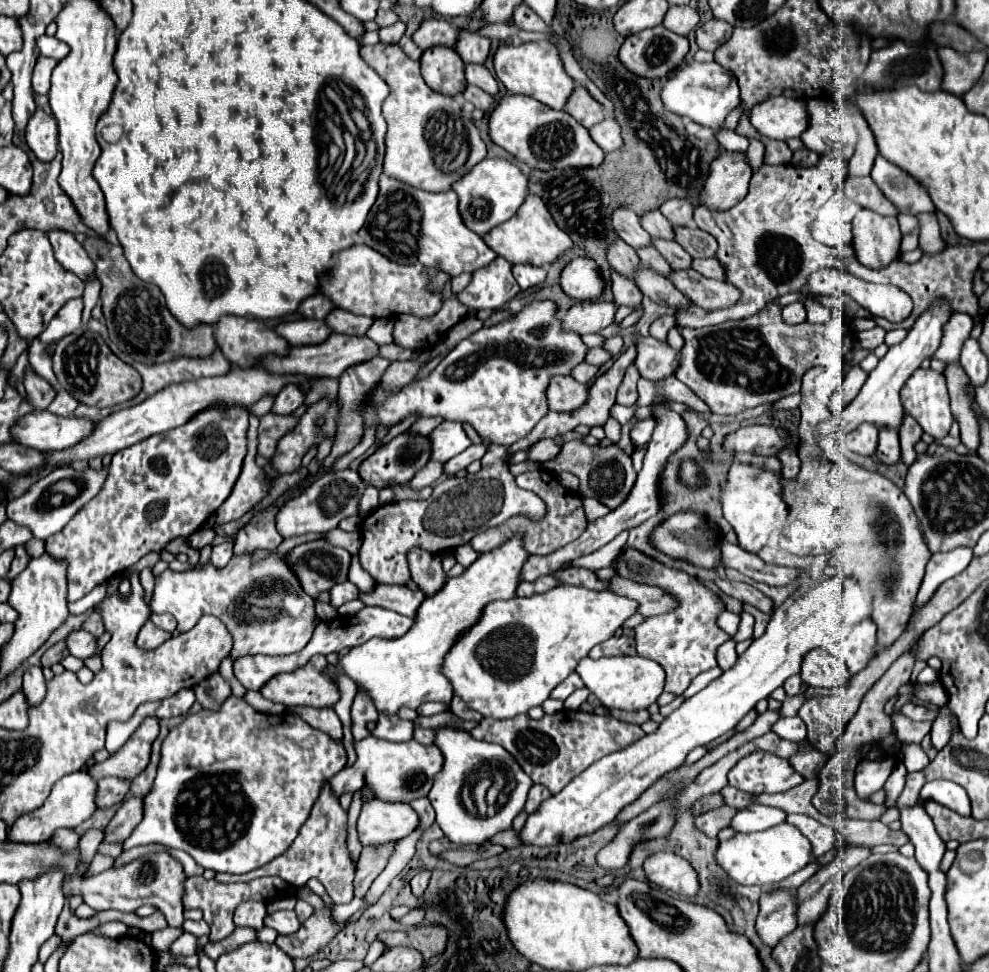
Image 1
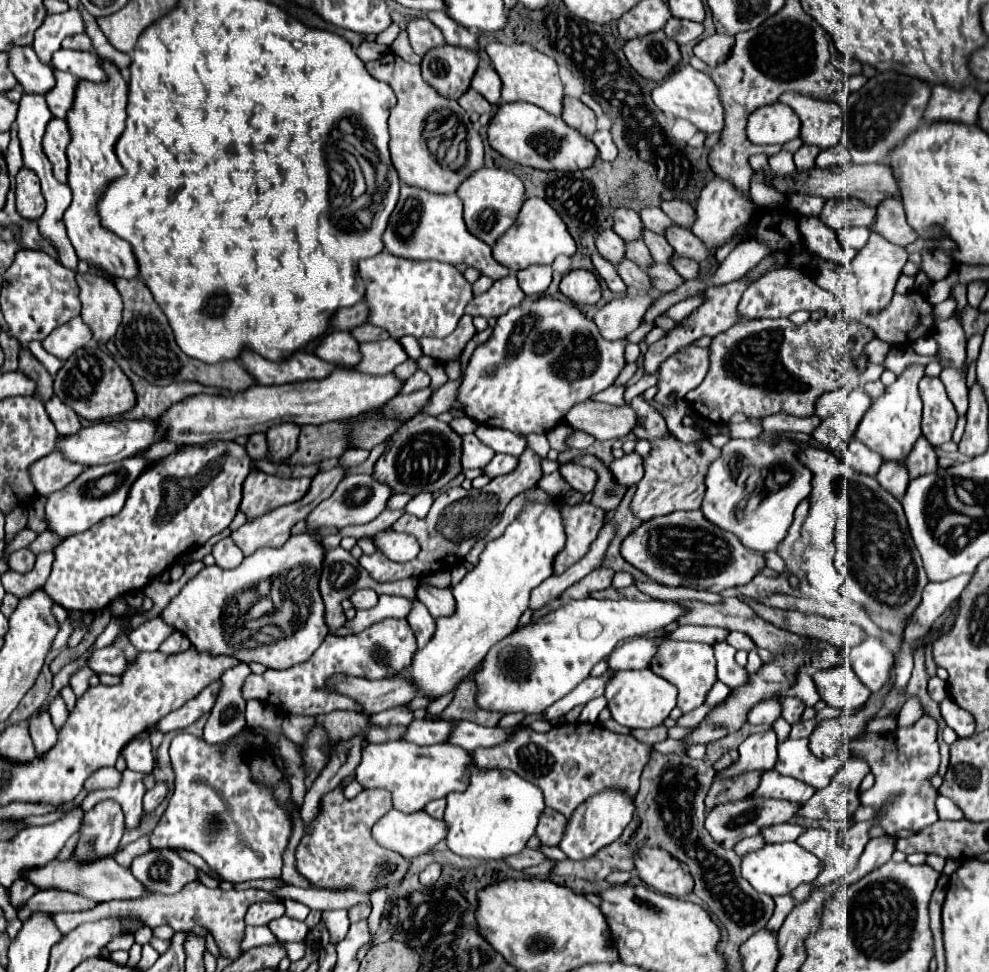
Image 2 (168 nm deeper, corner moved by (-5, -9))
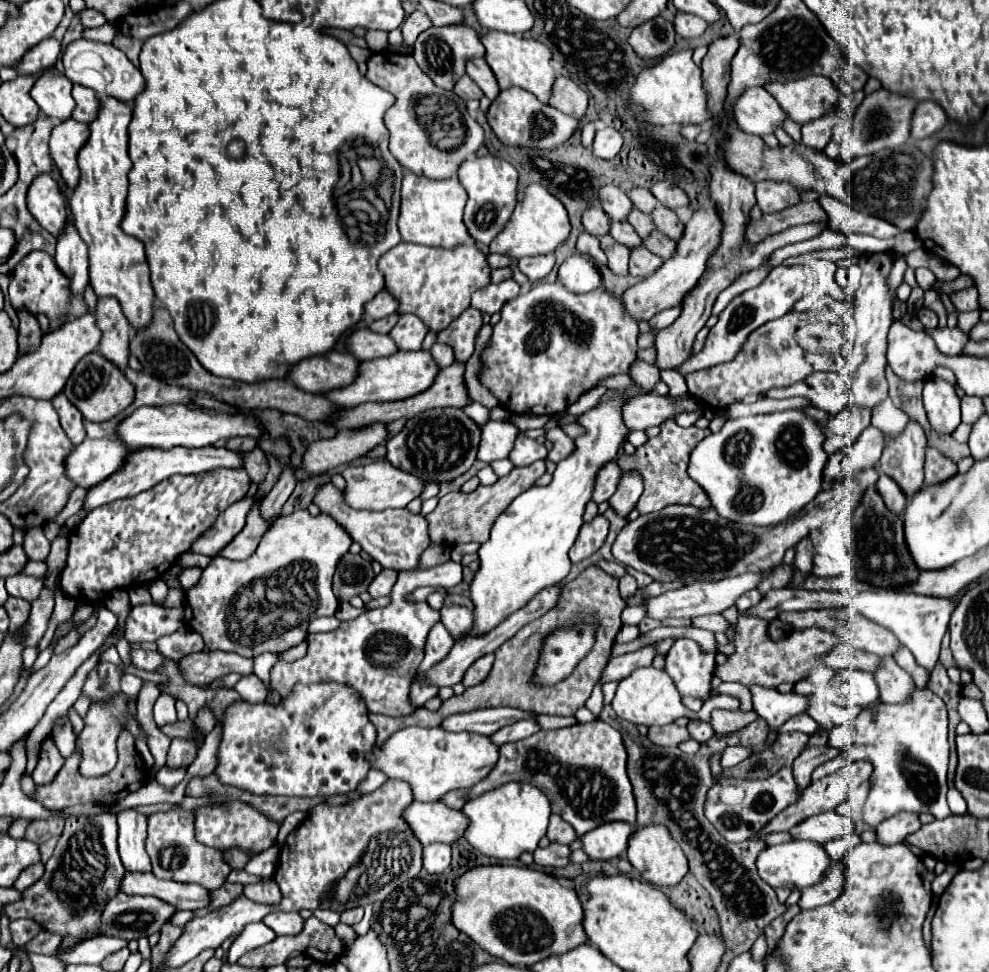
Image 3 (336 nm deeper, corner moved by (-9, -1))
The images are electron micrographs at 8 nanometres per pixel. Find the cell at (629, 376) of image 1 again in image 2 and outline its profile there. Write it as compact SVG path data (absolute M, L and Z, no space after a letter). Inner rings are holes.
M639 395L631 401L631 407L637 411L639 423L633 429L635 437L649 439L651 451L647 457L643 457L645 477L637 485L635 497L631 501L631 513L641 519L649 521L659 515L667 515L679 509L699 509L701 501L705 497L705 471L713 459L717 459L719 449L709 443L707 437L695 441L695 443L683 443L671 435L667 435L665 419Z

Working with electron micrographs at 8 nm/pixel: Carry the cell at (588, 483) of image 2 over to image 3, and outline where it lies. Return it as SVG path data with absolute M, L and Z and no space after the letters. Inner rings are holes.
M607 463L607 467L601 467L601 471L597 471L597 481L593 487L593 497L591 497L595 503L607 501L609 495L613 495L619 483L619 473L621 471L617 463Z

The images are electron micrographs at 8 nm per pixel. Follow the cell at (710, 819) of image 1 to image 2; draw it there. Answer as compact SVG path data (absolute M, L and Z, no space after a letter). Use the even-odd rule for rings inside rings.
M745 797L731 803L719 803L713 809L709 809L705 819L705 829L713 837L713 841L725 849L733 849L741 839L759 835L763 827L771 827L777 823L789 821L799 809L799 803L783 801L783 799L765 799L765 797Z

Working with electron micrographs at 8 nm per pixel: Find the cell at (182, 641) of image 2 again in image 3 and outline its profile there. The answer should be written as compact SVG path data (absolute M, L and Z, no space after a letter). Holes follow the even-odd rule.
M183 627L183 629L177 629L171 635L157 639L157 647L165 657L177 661L177 659L181 659L181 657L185 657L193 651L201 651L205 645L203 645L203 639L197 631Z

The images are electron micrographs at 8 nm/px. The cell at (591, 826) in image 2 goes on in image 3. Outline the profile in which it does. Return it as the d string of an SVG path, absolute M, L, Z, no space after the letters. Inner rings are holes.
M603 823L601 827L595 827L595 831L589 831L579 839L589 859L613 859L625 853L629 835L629 823Z

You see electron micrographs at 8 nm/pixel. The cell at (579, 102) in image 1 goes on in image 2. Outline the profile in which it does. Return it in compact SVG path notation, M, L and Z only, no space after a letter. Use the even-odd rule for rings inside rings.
M565 97L563 99L561 119L569 127L577 129L585 137L591 137L597 131L597 127L595 127L595 113L587 105L583 105L579 99L575 99L575 97Z

